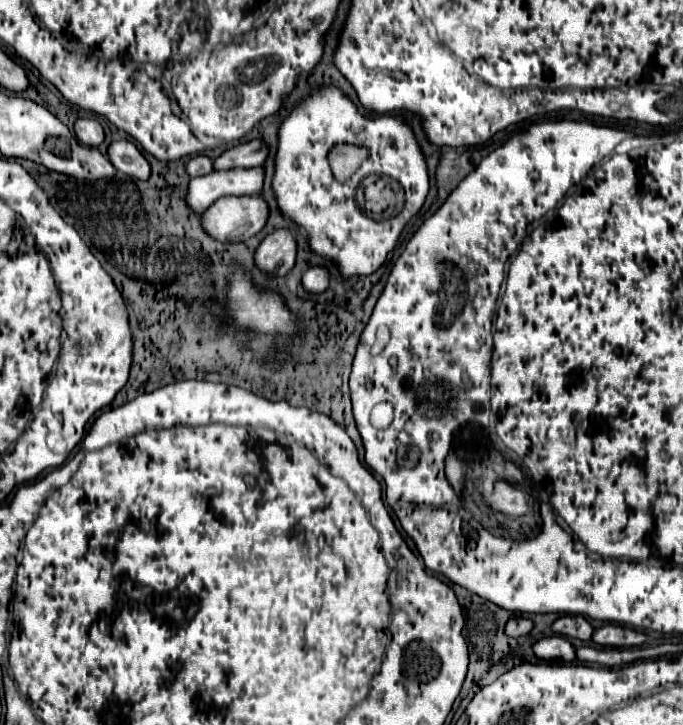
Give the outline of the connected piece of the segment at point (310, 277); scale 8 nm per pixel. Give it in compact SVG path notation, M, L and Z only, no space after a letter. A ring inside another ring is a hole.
M311 267L303 273L301 283L303 283L303 289L307 293L321 293L329 285L329 273L323 267Z

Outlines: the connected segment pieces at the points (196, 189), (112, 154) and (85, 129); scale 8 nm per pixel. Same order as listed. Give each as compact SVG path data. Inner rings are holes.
M231 169L213 171L209 175L193 177L187 185L187 205L195 213L207 211L211 203L229 195L257 195L263 185L263 169Z
M113 141L107 149L107 155L117 171L129 175L131 179L149 179L151 167L143 153L131 141Z
M77 119L75 121L75 135L83 145L89 145L89 147L99 147L105 139L103 127L95 119Z

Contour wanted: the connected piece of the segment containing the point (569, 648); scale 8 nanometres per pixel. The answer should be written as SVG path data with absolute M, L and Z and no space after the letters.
M545 637L535 643L535 655L553 663L571 663L575 661L575 647L565 637Z

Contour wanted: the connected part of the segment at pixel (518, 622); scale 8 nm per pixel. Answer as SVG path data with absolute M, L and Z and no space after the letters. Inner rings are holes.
M513 617L513 619L509 619L509 623L505 625L505 633L507 633L509 637L527 635L531 629L533 629L533 621L527 619L527 617Z

